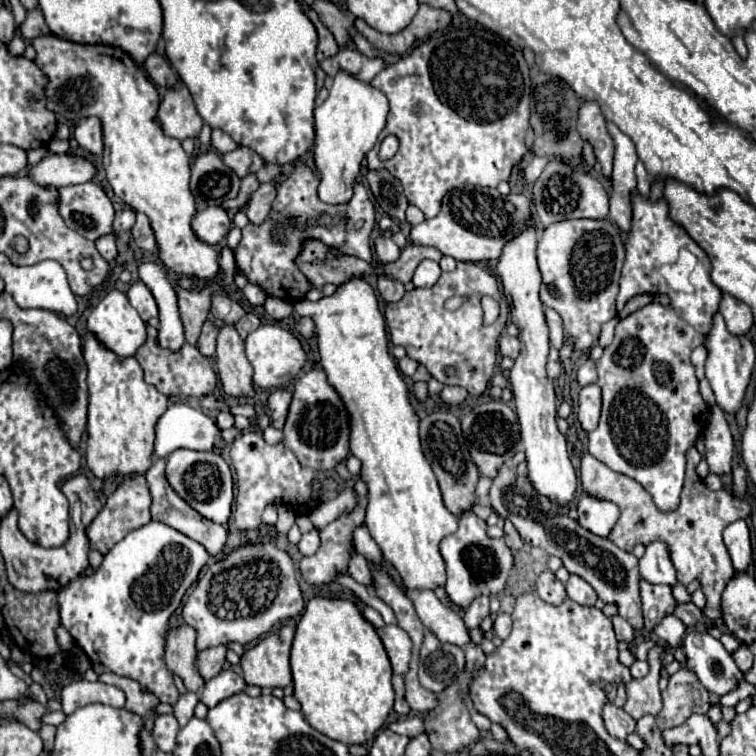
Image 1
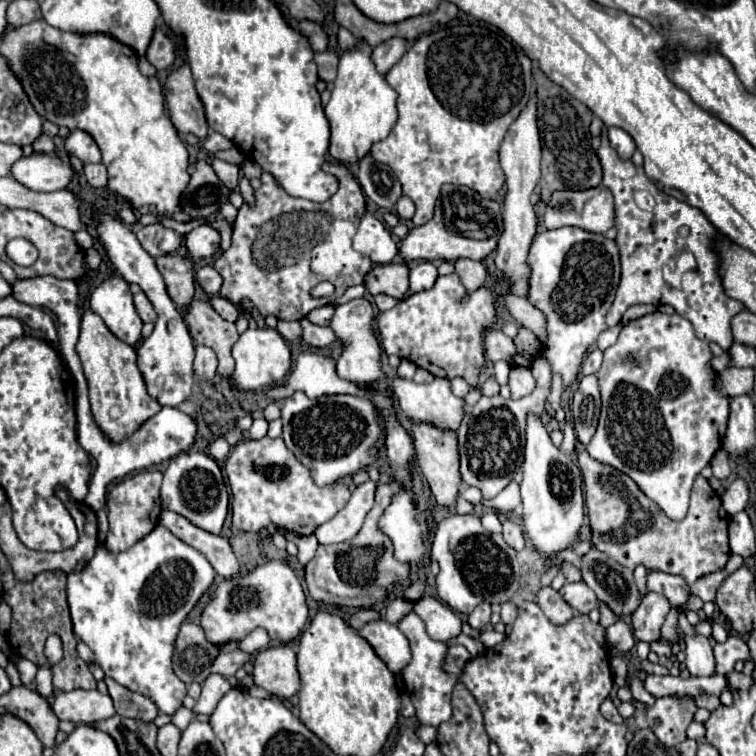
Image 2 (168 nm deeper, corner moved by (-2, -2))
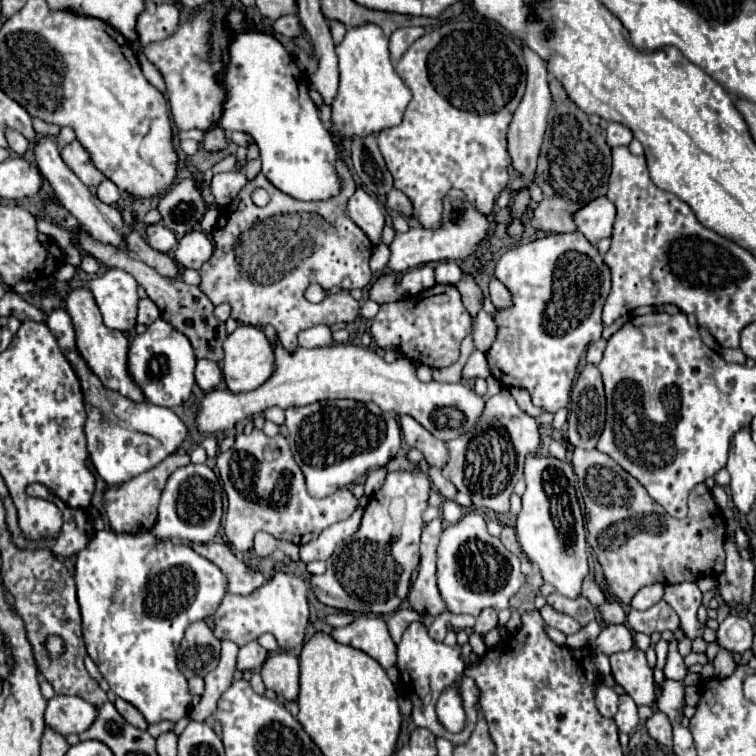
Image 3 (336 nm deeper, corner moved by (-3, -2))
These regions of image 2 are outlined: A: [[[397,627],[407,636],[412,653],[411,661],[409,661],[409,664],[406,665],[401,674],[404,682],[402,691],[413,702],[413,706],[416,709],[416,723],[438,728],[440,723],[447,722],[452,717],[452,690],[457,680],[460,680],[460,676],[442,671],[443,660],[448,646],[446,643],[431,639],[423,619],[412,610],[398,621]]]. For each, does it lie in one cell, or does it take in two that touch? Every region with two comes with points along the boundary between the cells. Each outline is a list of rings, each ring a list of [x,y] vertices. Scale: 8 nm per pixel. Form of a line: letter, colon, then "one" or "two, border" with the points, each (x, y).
A: one

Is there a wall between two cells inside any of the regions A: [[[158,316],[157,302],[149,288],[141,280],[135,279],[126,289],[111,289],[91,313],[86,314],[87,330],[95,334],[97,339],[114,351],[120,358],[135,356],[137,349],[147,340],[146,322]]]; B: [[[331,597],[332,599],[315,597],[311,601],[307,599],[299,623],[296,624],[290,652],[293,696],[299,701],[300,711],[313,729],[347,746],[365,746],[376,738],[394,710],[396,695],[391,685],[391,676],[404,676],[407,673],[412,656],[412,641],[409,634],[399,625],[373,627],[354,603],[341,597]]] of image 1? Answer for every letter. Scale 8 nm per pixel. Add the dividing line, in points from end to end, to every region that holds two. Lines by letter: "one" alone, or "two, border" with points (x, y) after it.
A: two, border (125, 289), (128, 302), (146, 321)
B: two, border (376, 628), (378, 638), (388, 656), (392, 673)

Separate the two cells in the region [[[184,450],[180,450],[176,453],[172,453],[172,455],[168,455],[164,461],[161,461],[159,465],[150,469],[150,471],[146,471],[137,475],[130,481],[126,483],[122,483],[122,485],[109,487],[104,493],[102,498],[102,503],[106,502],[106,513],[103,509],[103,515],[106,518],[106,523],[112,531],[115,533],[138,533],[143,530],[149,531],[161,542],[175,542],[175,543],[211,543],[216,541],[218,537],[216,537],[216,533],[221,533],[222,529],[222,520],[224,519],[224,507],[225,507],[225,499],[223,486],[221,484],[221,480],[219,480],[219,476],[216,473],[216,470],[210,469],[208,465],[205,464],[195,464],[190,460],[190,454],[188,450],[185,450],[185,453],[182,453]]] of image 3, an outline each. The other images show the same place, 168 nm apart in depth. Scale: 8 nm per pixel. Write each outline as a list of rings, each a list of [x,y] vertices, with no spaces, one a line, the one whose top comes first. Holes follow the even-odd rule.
[[[180,450],[172,455],[168,455],[159,465],[137,475],[130,481],[122,483],[122,485],[109,487],[104,493],[102,503],[106,502],[106,513],[103,509],[103,515],[106,518],[106,523],[115,533],[138,533],[143,530],[149,531],[156,523],[157,510],[161,498],[161,493],[166,486],[166,481],[176,469],[189,465],[191,463],[188,450],[182,453]]]
[[[191,462],[168,477],[161,493],[156,523],[149,532],[161,542],[211,543],[218,539],[216,533],[221,533],[224,507],[223,486],[216,470]]]

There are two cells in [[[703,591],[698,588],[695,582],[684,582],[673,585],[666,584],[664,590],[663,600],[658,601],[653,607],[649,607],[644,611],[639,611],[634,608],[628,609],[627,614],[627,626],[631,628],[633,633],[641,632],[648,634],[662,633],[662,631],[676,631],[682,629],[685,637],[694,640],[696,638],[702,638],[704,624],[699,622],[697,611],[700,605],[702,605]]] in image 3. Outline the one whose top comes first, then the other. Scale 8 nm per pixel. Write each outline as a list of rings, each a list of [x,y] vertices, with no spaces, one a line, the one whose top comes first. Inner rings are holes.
[[[695,582],[666,584],[663,600],[677,613],[685,637],[694,640],[702,638],[704,624],[699,622],[697,611],[702,605],[703,591]]]
[[[661,600],[644,611],[634,608],[628,609],[627,626],[633,633],[641,632],[648,634],[662,633],[662,631],[676,631],[681,628],[677,613],[667,601]]]

